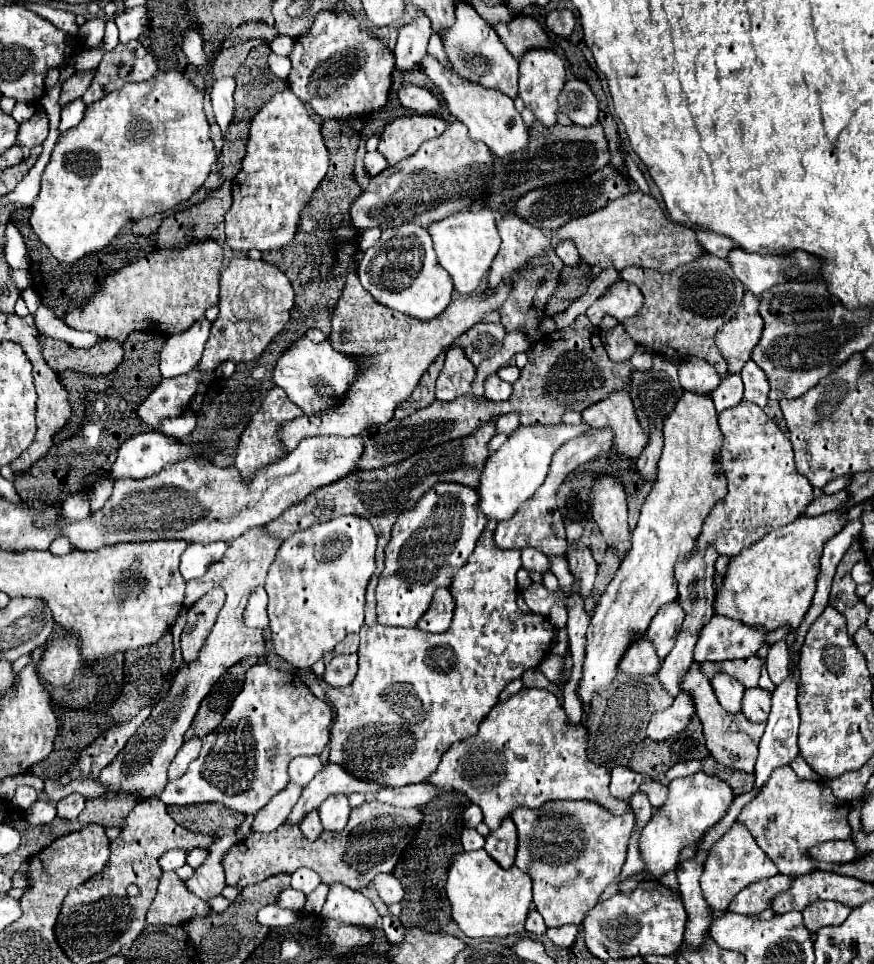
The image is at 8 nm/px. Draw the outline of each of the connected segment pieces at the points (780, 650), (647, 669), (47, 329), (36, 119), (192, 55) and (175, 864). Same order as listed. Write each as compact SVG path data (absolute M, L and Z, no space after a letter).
M780 640L776 642L774 646L770 646L770 652L766 656L768 664L768 674L770 674L770 680L778 686L786 680L788 672L790 672L790 654L788 654L788 648L786 648L786 642Z
M642 640L642 644L634 644L634 648L630 648L630 652L626 652L626 656L622 658L620 670L630 674L630 676L652 676L654 672L658 672L660 668L660 660L654 652L654 648L650 648L648 640Z
M40 304L33 315L42 334L46 334L50 338L60 338L60 340L64 340L68 344L76 344L76 346L90 346L98 340L98 336L94 332L78 332L78 330L66 326L46 304Z
M40 106L40 110L36 110L30 120L26 120L26 122L20 124L16 144L18 144L18 146L34 148L34 146L42 144L42 142L46 140L46 136L48 136L48 114L46 114L46 110Z
M188 30L186 36L184 36L184 42L182 42L182 48L188 56L188 60L198 66L198 68L208 68L210 66L210 58L208 54L204 52L204 44L202 44L202 38L200 34L196 34L194 30Z
M170 850L170 852L162 854L158 862L160 862L162 870L178 870L180 866L186 864L186 852L182 852L182 850Z

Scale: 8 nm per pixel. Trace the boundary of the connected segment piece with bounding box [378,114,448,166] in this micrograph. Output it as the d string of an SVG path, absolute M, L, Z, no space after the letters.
M412 114L412 116L402 116L392 120L382 136L378 150L384 154L390 166L398 164L400 160L412 156L422 142L432 140L440 136L448 124L432 114Z

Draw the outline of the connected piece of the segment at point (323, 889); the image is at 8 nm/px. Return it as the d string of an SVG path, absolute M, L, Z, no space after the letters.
M320 884L312 894L308 894L308 896L306 896L306 910L308 910L308 912L316 912L316 914L320 914L328 890L330 890L330 886Z

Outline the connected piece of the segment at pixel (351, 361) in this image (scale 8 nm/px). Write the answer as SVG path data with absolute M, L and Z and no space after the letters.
M306 336L296 340L286 354L274 366L274 384L280 386L286 396L304 410L304 414L320 414L340 406L350 390L350 386L362 374L362 360L354 354L344 354L332 348L330 340L314 344Z

